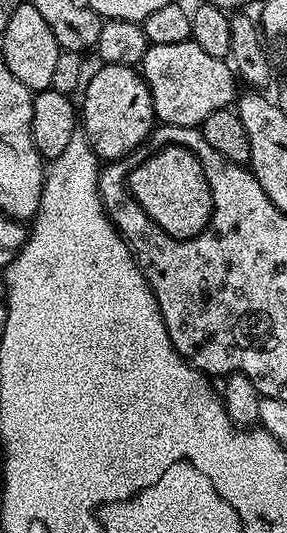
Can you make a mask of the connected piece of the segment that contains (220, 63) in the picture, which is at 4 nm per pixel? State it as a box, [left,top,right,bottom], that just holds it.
[140,40,239,128]

